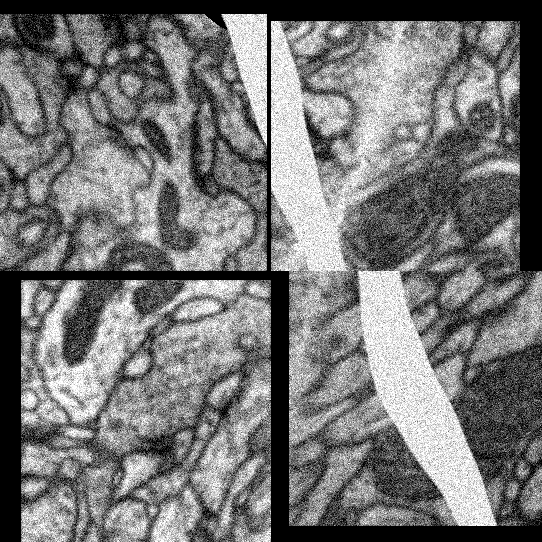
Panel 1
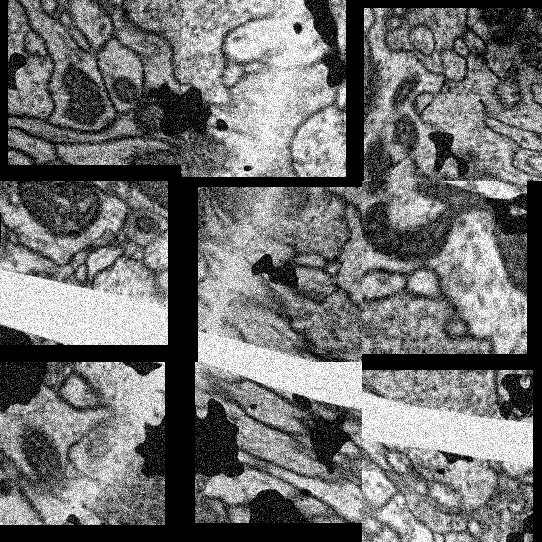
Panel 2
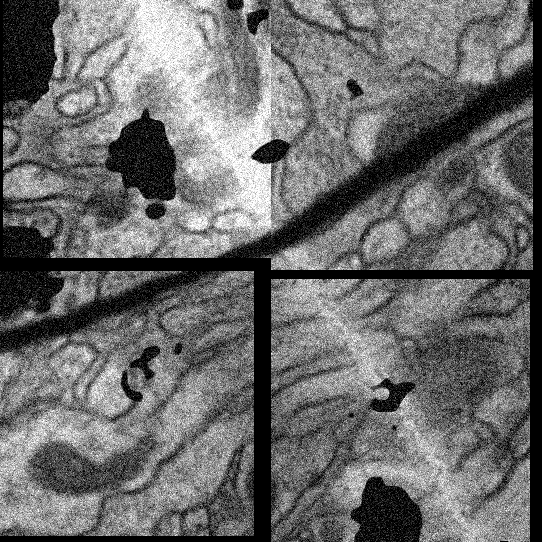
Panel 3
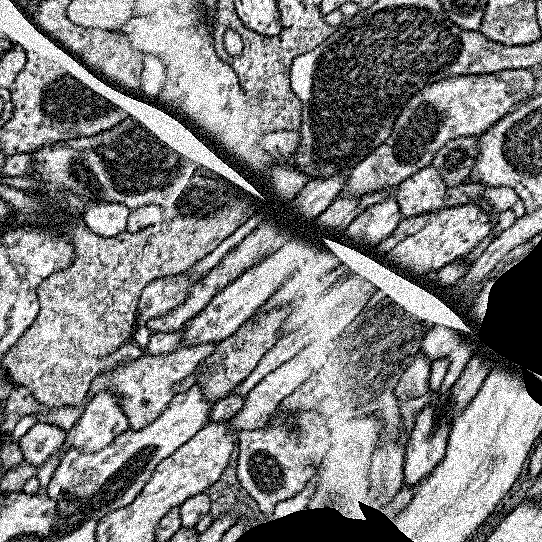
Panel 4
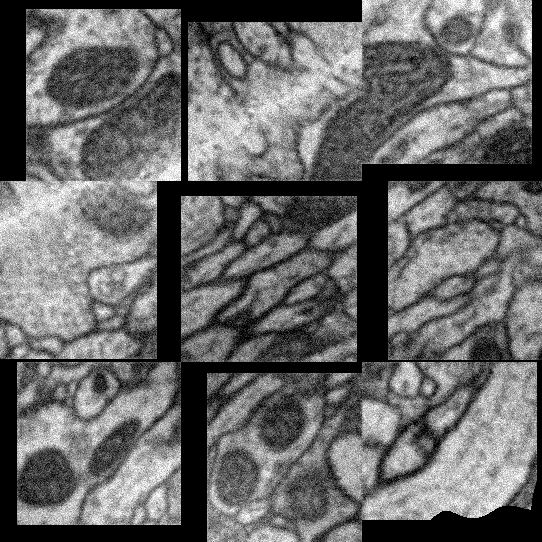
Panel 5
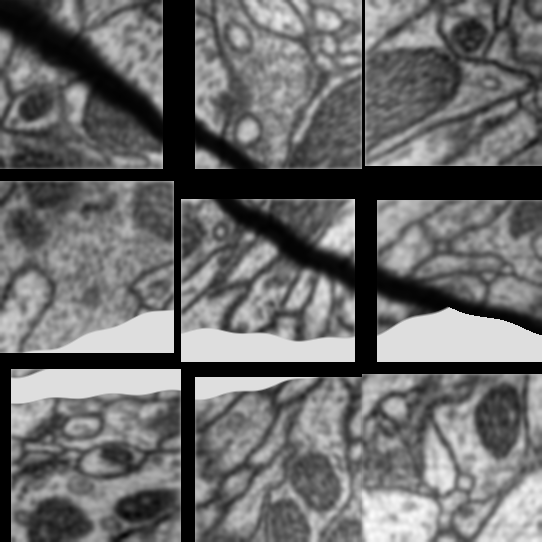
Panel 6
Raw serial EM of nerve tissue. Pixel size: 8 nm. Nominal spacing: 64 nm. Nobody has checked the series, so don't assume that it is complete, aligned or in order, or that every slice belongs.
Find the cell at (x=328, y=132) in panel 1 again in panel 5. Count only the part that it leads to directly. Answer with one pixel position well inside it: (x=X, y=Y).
(x=306, y=54)

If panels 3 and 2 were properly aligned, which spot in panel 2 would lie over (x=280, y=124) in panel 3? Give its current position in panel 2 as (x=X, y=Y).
(x=318, y=169)

